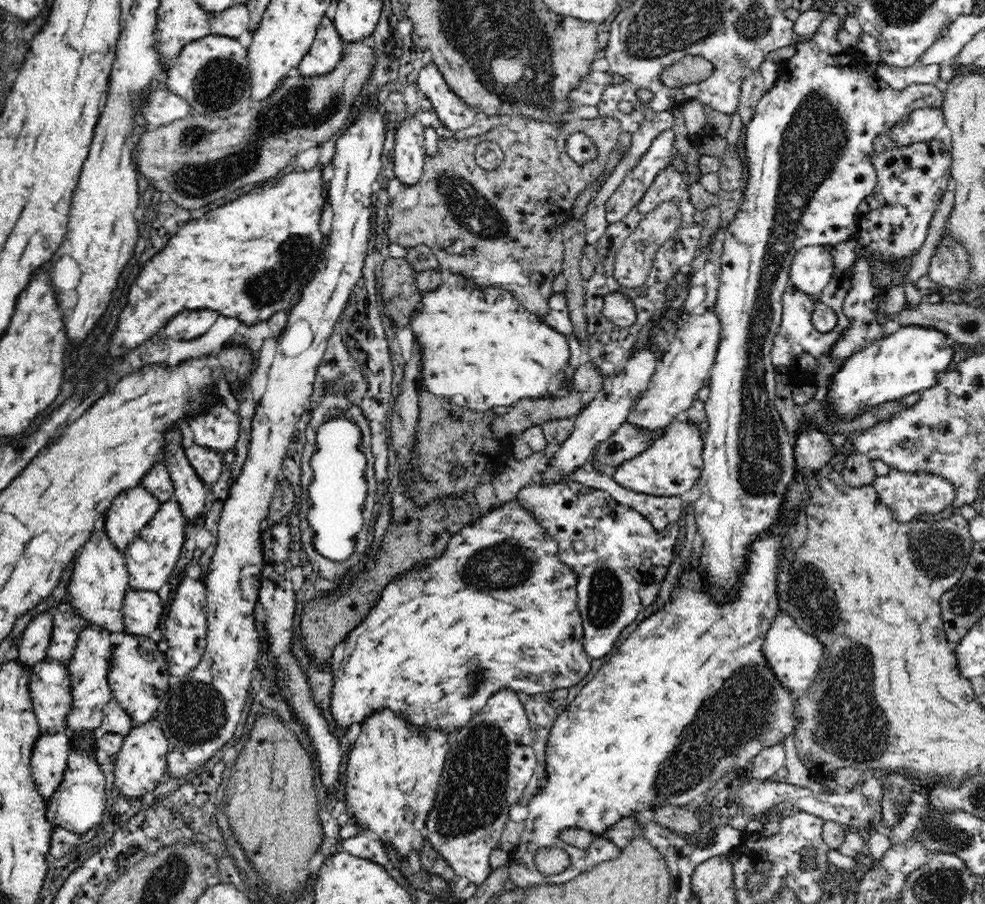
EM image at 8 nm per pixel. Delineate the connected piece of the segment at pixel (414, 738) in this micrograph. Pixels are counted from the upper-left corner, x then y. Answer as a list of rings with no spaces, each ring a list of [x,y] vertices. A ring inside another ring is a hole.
[[[390,710],[370,715],[368,720],[361,724],[360,734],[348,753],[346,789],[342,799],[347,805],[346,811],[358,820],[358,824],[362,824],[364,830],[372,830],[386,846],[394,847],[400,859],[401,856],[408,856],[410,850],[419,852],[427,840],[427,816],[436,802],[449,750],[448,733],[410,726],[406,719]]]

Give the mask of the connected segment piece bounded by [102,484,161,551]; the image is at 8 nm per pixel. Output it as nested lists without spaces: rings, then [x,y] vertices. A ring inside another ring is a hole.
[[[141,484],[121,492],[104,514],[106,534],[110,542],[122,551],[139,541],[139,534],[146,523],[157,514],[161,503]]]

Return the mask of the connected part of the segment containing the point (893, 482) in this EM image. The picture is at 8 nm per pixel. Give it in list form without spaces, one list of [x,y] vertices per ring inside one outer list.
[[[892,468],[887,475],[877,476],[873,485],[879,502],[894,511],[894,519],[899,523],[907,523],[916,516],[937,515],[953,507],[954,485],[948,479],[929,472],[902,472]]]

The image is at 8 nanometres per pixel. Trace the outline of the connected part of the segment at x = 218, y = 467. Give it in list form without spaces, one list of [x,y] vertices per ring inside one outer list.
[[[196,443],[184,449],[192,468],[205,484],[214,484],[220,478],[223,468],[220,453]]]

